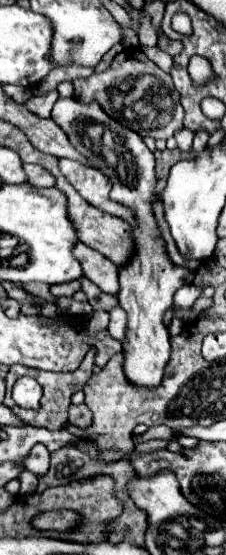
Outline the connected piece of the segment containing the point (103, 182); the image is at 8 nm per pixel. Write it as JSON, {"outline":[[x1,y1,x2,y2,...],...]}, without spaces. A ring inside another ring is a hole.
{"outline":[[66,158,60,160,60,170,68,178,68,182,78,190,78,194,84,200,88,200,92,206,130,222,130,226,136,226,132,210,124,204,110,200,112,186,110,186,106,174,100,174,100,170,96,170,96,168,86,168,86,166,80,166,80,162,66,160]]}

